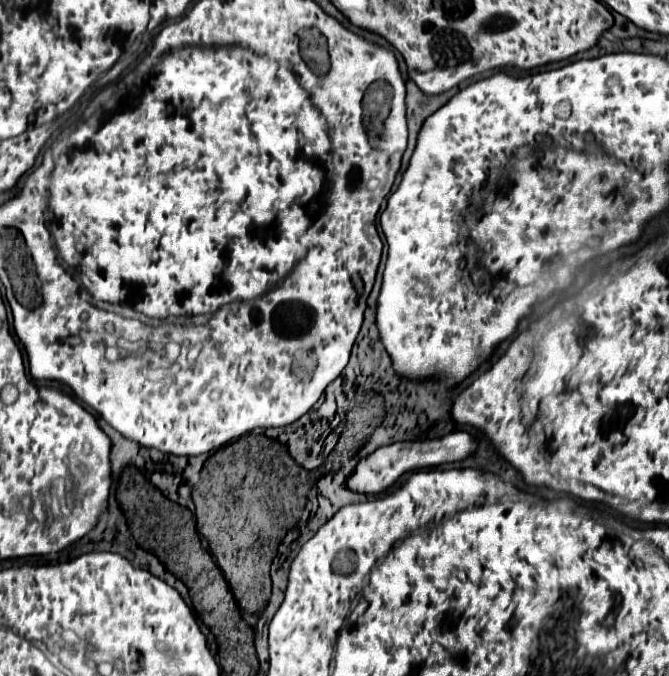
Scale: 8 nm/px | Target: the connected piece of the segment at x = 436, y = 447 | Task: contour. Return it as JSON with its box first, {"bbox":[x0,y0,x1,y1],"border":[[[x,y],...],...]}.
{"bbox":[347,430,477,494],"border":[[[463,430],[445,434],[441,438],[423,440],[423,442],[397,442],[397,444],[391,444],[391,446],[383,446],[383,448],[375,450],[373,454],[369,454],[367,458],[359,460],[355,472],[347,480],[347,486],[353,492],[379,494],[385,488],[389,488],[405,472],[429,468],[429,466],[439,466],[439,464],[447,464],[447,462],[459,462],[459,460],[467,458],[469,454],[473,454],[475,450],[477,450],[477,440],[471,438],[471,434],[463,432]]]}

